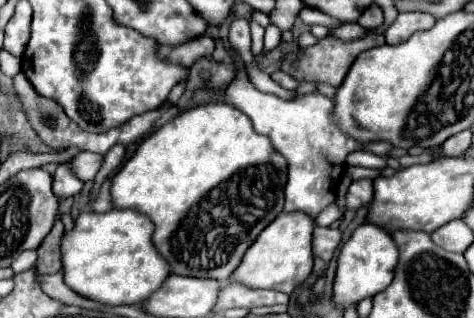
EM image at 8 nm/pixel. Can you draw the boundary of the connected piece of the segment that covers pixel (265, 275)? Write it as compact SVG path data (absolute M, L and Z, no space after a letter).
M285 214L277 216L273 224L269 224L257 240L247 248L241 264L233 270L229 276L231 282L239 282L245 288L275 288L285 294L291 294L313 270L313 258L311 258L311 234L313 234L313 220L303 214Z

